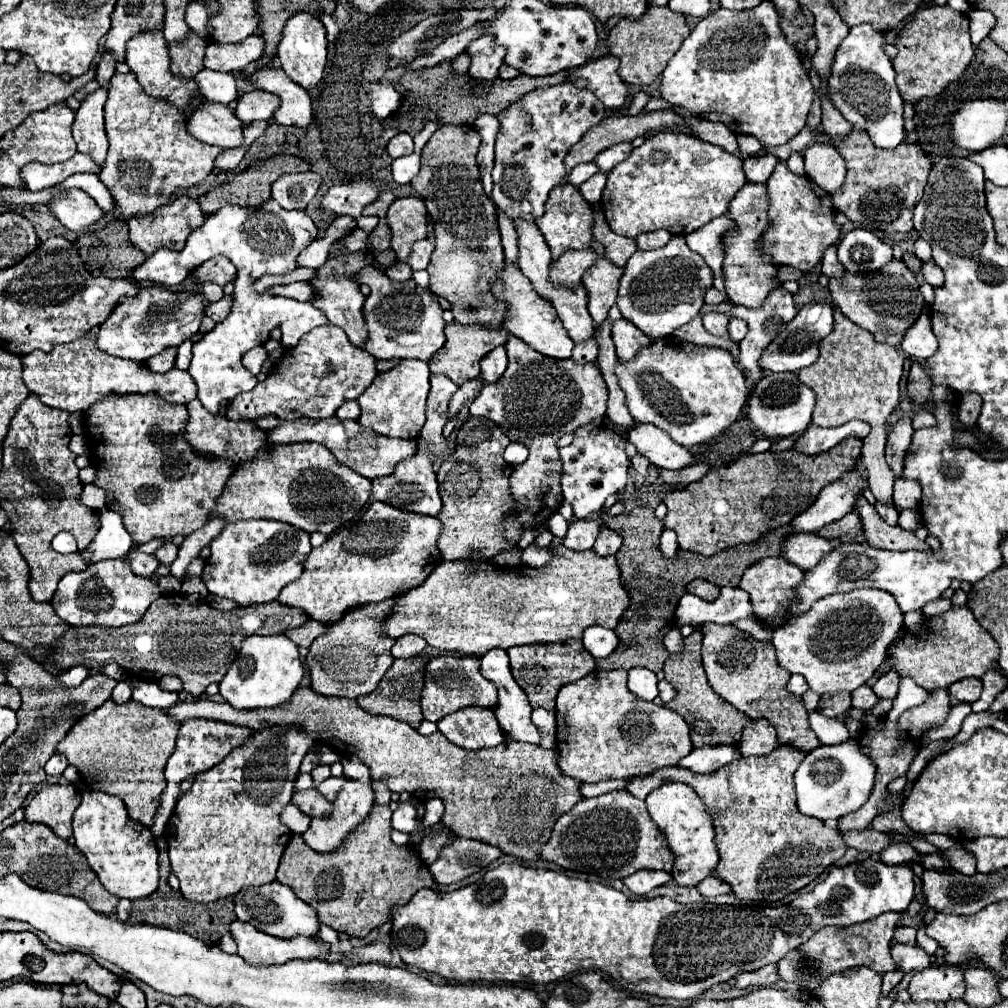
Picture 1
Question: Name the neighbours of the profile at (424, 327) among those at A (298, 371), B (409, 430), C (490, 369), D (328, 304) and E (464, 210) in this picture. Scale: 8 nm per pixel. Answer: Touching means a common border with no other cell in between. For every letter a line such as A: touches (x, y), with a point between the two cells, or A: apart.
A: touches (368, 353)
B: touches (413, 358)
C: apart
D: touches (364, 321)
E: touches (433, 293)

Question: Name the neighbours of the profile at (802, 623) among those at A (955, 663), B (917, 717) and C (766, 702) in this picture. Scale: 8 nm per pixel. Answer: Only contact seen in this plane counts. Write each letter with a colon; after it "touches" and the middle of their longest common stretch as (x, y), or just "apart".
A: touches (892, 641)
B: apart
C: touches (777, 659)

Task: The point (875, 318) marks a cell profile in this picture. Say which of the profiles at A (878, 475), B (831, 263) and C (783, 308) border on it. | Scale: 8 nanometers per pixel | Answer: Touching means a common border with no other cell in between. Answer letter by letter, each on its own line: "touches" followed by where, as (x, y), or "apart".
A: touches (864, 329)
B: touches (837, 277)
C: apart

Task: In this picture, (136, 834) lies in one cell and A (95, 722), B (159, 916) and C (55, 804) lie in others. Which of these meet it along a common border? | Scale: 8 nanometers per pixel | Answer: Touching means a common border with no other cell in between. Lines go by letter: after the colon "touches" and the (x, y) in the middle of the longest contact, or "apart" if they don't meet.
A: touches (122, 802)
B: touches (158, 872)
C: touches (74, 811)

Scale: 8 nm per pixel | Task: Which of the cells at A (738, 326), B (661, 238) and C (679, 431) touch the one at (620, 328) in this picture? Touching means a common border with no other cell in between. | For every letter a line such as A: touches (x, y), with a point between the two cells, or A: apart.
A: apart
B: apart
C: touches (635, 354)

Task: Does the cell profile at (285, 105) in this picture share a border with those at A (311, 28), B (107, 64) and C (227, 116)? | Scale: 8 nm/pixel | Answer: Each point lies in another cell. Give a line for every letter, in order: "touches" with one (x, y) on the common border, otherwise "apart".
A: touches (292, 79)
B: apart
C: apart

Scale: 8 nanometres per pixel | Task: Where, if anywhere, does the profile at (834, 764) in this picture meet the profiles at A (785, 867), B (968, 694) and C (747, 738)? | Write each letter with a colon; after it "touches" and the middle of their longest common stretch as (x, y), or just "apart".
A: touches (796, 795)
B: apart
C: apart

